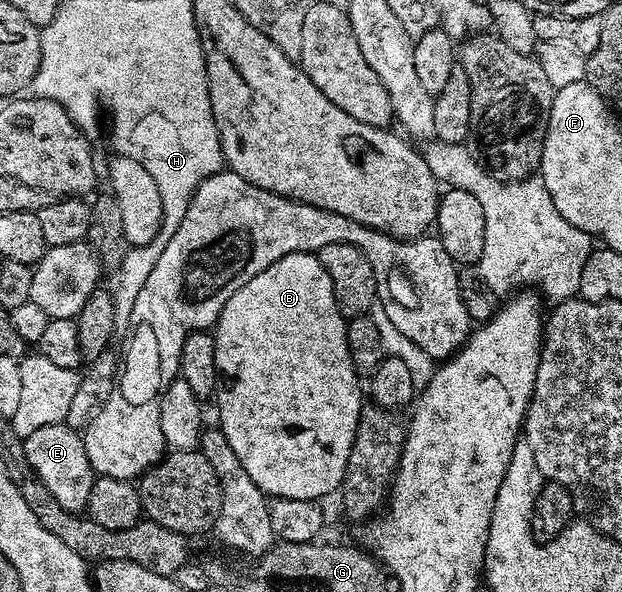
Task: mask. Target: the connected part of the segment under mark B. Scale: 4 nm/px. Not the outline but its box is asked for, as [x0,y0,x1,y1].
[212,252,364,500]

